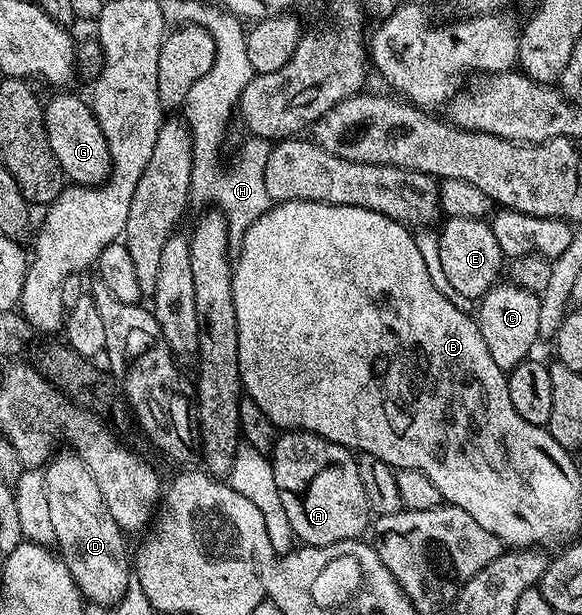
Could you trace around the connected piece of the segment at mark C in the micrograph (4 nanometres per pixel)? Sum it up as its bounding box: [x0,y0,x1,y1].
[475,281,540,373]

